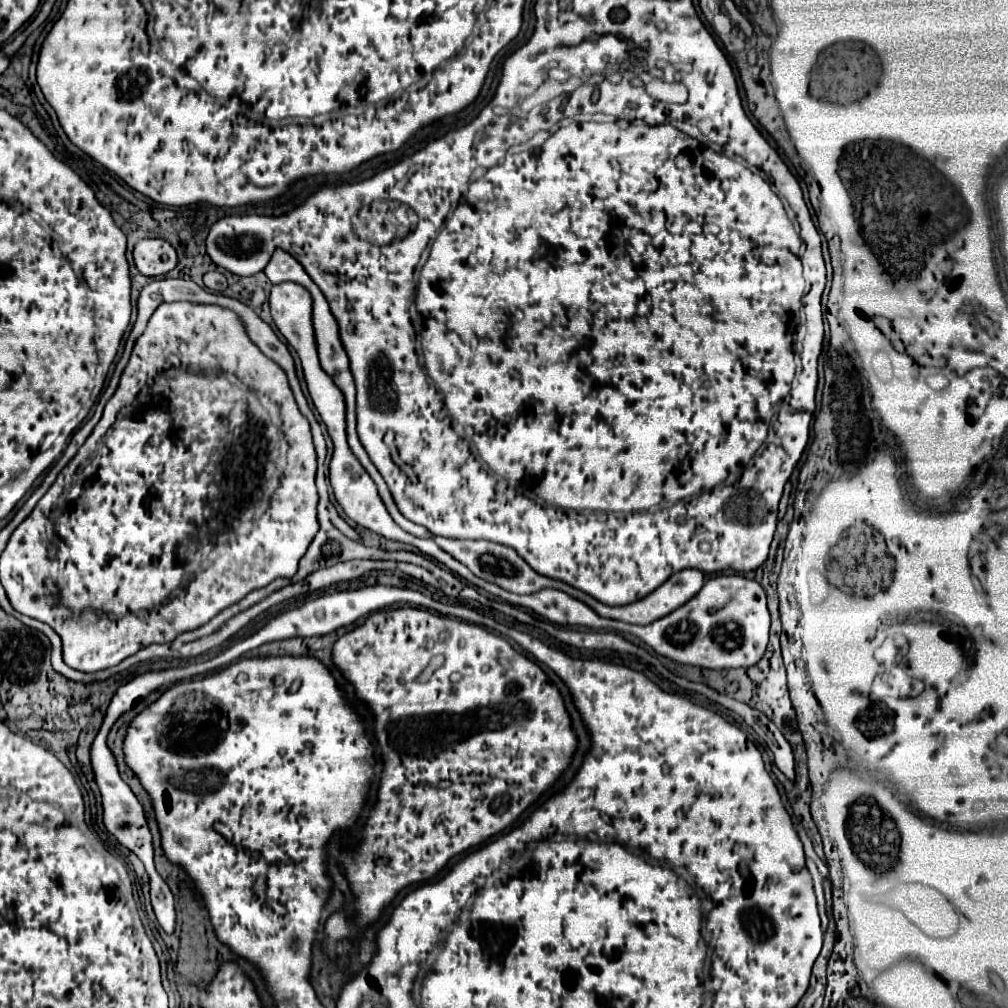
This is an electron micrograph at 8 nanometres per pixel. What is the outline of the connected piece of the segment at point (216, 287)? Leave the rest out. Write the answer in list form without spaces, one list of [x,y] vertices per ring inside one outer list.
[[[207,271],[203,275],[203,283],[205,283],[207,289],[211,289],[215,293],[221,293],[221,291],[227,289],[227,279],[221,273],[217,273],[217,271]]]

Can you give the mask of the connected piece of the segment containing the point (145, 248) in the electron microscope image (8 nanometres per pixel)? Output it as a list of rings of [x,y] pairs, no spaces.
[[[143,239],[133,247],[133,263],[147,277],[167,275],[177,265],[177,255],[165,239]]]

